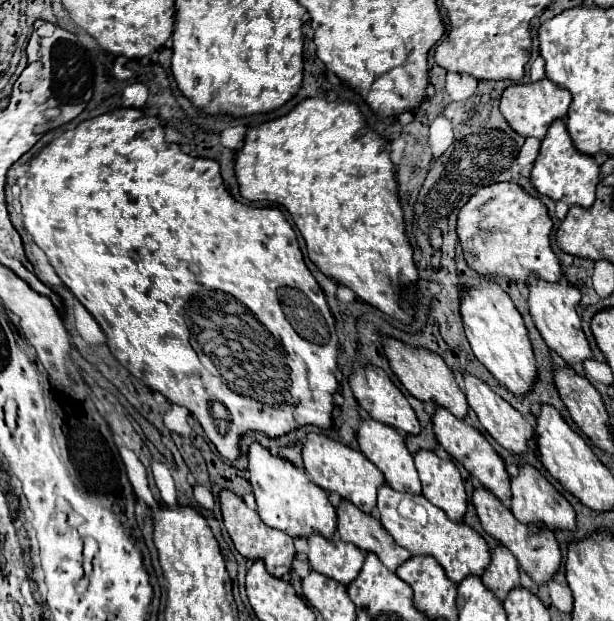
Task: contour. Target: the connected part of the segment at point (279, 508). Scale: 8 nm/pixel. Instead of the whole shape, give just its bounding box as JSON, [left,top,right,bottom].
[247,443,337,539]

